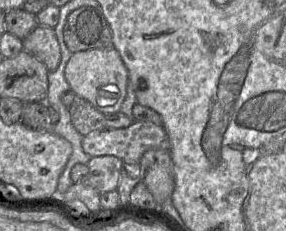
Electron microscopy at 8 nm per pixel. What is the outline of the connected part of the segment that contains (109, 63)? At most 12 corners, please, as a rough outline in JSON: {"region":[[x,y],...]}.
{"region":[[114,48],[73,53],[71,91],[120,112],[129,72]]}

